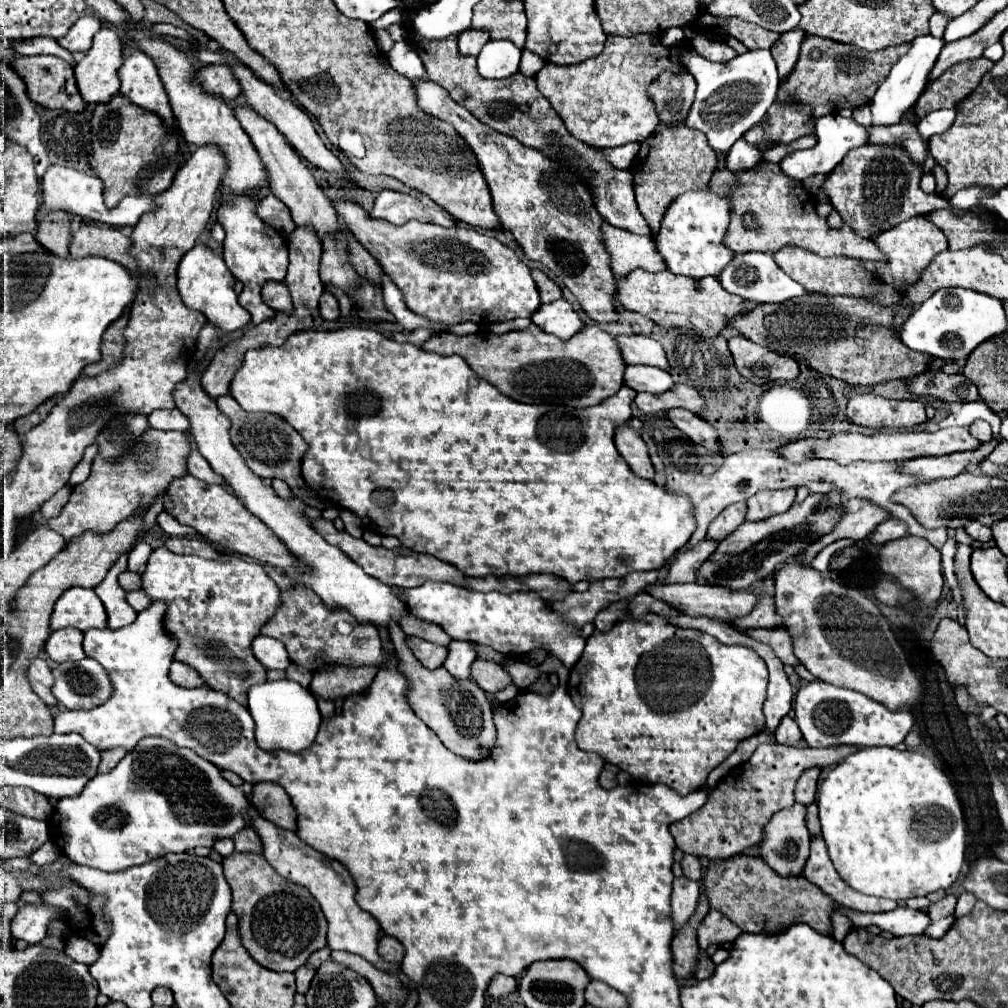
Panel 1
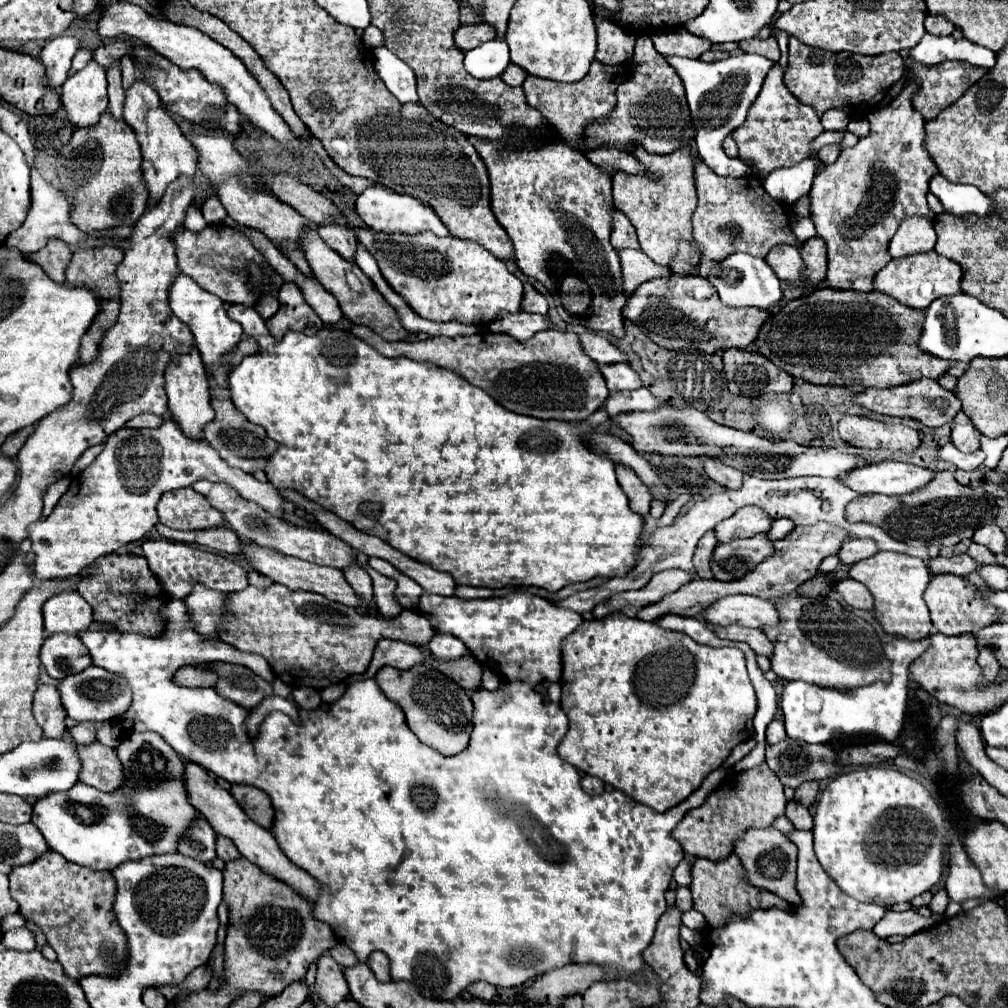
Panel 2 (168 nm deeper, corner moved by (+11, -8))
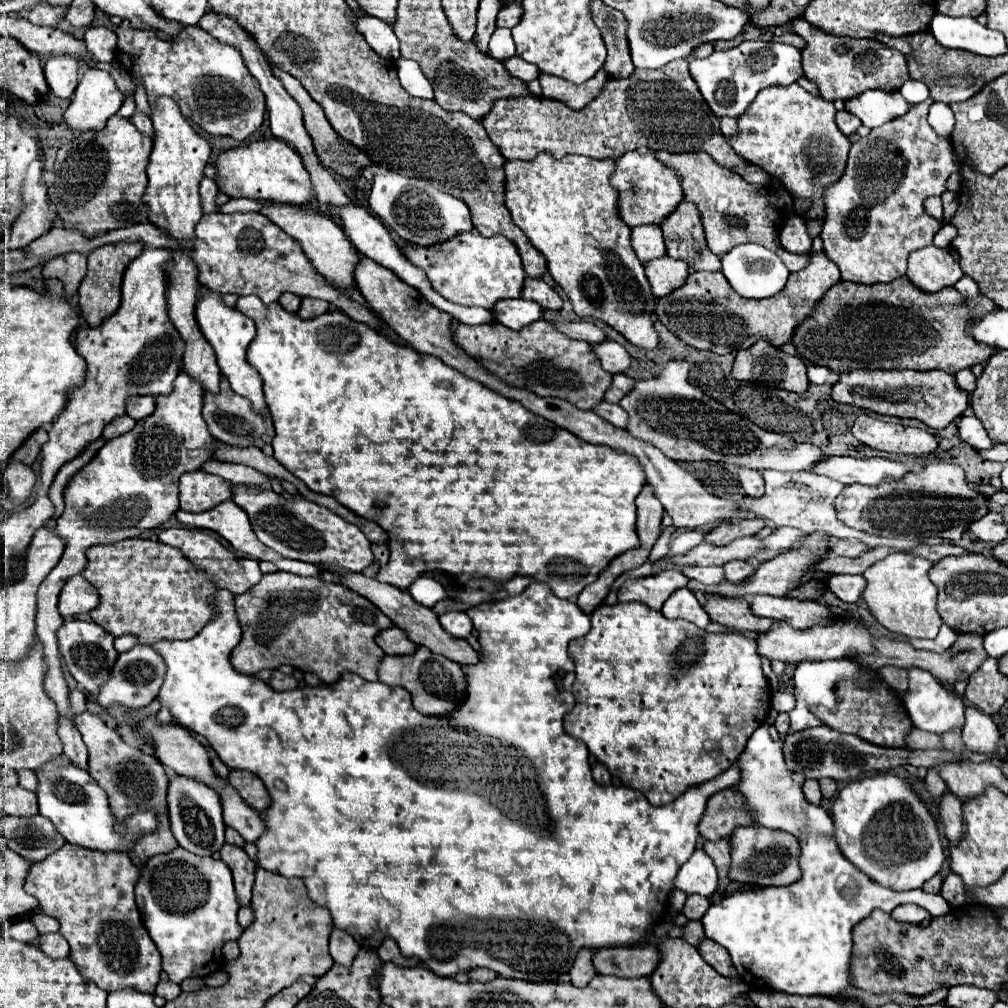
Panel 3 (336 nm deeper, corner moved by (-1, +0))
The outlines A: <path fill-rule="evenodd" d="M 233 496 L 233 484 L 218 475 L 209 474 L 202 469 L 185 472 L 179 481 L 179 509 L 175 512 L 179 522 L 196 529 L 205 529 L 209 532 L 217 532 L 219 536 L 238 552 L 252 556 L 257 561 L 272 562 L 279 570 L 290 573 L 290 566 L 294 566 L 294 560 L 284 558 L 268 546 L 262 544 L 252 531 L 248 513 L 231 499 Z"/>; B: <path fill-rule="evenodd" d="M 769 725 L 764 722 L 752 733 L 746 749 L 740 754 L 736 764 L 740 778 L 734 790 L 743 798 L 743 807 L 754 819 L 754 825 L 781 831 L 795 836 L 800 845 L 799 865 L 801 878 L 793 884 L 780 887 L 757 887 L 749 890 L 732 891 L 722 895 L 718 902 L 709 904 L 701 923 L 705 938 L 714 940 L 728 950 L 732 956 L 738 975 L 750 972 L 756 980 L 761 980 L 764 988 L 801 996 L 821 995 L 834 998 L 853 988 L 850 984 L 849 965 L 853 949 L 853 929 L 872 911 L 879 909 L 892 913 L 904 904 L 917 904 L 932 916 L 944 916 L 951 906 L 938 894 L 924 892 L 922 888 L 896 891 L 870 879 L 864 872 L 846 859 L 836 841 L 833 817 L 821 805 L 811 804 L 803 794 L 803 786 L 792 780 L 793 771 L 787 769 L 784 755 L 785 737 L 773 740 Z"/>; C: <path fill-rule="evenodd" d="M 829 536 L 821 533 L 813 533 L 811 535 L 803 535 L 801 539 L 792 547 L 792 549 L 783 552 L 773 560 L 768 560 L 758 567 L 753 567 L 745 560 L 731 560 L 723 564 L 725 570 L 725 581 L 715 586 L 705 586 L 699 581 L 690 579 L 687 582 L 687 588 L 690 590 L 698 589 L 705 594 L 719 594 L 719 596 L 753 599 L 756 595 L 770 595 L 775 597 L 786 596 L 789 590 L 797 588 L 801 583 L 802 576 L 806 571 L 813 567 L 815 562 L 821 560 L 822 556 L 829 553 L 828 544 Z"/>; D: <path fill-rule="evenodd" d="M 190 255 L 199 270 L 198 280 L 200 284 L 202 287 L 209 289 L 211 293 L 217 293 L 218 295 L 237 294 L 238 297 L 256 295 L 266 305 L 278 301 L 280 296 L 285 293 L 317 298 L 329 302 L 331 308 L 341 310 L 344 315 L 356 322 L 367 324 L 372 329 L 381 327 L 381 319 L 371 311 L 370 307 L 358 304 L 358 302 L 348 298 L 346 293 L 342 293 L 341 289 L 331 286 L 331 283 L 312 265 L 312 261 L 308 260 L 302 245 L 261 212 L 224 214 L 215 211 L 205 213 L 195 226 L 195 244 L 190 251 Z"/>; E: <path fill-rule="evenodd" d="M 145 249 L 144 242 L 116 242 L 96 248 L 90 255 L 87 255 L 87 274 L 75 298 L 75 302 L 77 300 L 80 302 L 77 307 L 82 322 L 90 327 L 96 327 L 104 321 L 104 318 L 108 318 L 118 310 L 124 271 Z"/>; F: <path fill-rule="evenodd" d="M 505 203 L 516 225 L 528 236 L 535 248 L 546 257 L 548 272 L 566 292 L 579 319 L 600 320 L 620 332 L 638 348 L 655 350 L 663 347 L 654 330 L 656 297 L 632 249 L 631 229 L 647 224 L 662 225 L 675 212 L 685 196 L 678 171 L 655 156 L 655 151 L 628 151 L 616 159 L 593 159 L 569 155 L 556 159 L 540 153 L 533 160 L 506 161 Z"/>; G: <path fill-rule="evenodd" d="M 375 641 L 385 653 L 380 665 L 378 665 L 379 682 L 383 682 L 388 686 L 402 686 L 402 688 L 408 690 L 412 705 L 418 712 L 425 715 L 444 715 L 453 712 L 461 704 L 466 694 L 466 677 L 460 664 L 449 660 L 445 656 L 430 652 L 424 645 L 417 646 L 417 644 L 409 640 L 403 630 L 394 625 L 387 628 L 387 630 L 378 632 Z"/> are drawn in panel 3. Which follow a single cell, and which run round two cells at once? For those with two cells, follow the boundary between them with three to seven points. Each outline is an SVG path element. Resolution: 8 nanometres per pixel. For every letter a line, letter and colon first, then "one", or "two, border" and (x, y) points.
A: two, border (230, 499), (221, 501), (204, 511), (179, 509)
B: one
C: two, border (756, 567), (753, 573), (741, 583), (725, 581)
D: one
E: one
F: two, border (615, 161), (614, 169), (609, 179), (611, 187), (616, 192), (616, 213), (631, 228)
G: two, border (417, 646), (411, 653), (401, 655), (385, 654)

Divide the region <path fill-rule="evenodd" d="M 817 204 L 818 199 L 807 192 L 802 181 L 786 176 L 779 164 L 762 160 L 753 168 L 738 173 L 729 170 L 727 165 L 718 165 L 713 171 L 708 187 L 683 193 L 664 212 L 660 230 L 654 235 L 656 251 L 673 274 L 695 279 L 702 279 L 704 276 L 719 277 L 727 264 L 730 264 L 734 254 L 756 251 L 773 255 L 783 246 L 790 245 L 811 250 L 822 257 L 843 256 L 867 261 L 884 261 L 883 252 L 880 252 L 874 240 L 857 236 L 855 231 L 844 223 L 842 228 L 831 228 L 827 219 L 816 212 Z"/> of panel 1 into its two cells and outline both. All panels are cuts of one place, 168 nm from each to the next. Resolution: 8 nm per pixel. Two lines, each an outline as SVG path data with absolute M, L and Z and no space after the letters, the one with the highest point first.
M762 160L753 168L738 173L729 170L727 165L718 165L708 187L729 200L730 221L724 244L734 254L756 251L773 255L783 246L791 245L811 250L822 257L843 256L867 261L885 259L874 240L857 236L847 224L843 223L842 228L831 228L827 219L816 212L816 196L807 192L802 181L786 176L779 164Z
M710 187L685 192L664 212L660 230L654 235L656 251L673 274L695 279L719 277L734 255L724 244L729 221L730 204L724 196L713 192Z

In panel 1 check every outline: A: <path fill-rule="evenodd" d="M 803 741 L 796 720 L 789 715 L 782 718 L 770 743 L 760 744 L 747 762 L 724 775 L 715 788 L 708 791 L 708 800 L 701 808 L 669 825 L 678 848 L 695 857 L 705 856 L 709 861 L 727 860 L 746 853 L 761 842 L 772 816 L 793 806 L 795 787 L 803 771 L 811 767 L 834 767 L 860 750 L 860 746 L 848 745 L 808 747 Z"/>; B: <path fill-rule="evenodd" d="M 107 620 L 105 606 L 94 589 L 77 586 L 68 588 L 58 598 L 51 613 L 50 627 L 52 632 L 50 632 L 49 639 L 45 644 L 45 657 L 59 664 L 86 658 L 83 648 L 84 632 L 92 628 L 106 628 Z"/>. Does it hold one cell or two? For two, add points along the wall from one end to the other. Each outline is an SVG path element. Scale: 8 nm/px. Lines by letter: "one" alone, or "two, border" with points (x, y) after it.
A: two, border (773, 740), (787, 745), (802, 744)
B: two, border (52, 631), (60, 627), (71, 626), (83, 632)

